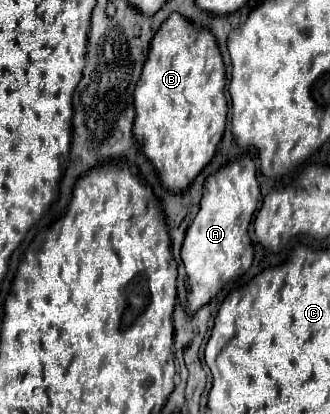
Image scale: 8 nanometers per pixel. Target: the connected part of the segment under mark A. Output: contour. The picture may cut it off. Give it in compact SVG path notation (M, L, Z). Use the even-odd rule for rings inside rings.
M242 157L234 163L228 163L206 179L200 211L190 223L182 245L182 261L190 287L186 305L188 317L194 315L200 307L208 305L228 281L250 269L254 247L248 237L248 225L252 221L252 213L256 211L258 197L260 187L256 181L256 165L252 157Z

